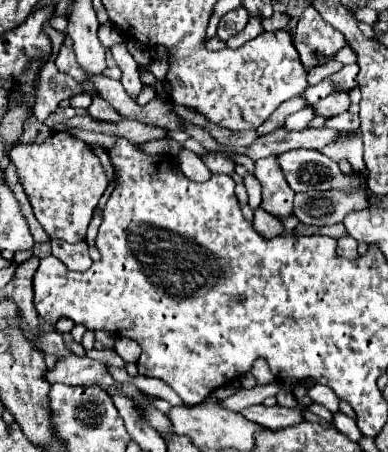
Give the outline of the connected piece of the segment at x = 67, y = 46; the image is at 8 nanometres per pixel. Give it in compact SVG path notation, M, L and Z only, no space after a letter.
M65 36L65 42L63 42L59 54L55 56L55 66L57 66L61 72L73 76L77 82L85 80L85 72L81 70L81 66L77 66L77 58L75 58L75 54L73 54L73 40L71 40L69 36Z

